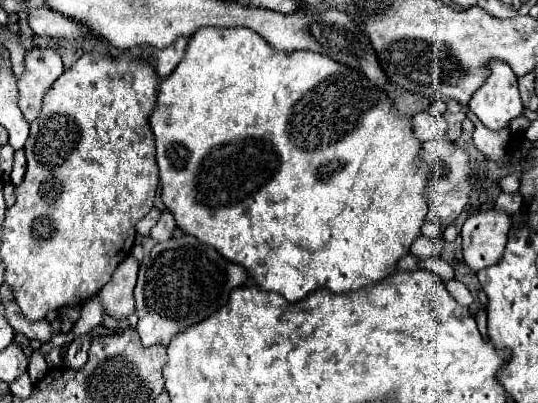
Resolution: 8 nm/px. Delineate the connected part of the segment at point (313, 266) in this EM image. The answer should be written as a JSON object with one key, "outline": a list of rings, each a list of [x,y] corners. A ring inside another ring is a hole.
{"outline":[[[200,28],[186,48],[186,56],[176,66],[170,78],[164,78],[158,88],[158,108],[150,116],[150,126],[156,136],[156,162],[160,168],[162,202],[176,216],[176,226],[202,244],[210,244],[218,254],[234,264],[242,264],[260,290],[278,292],[288,302],[300,302],[310,292],[326,288],[334,294],[358,290],[362,286],[384,280],[394,274],[400,258],[410,254],[410,246],[420,238],[420,228],[428,214],[426,186],[432,166],[422,162],[422,142],[414,136],[412,118],[394,110],[394,100],[362,72],[348,68],[324,54],[310,50],[284,52],[272,48],[260,34],[250,28]]]}

